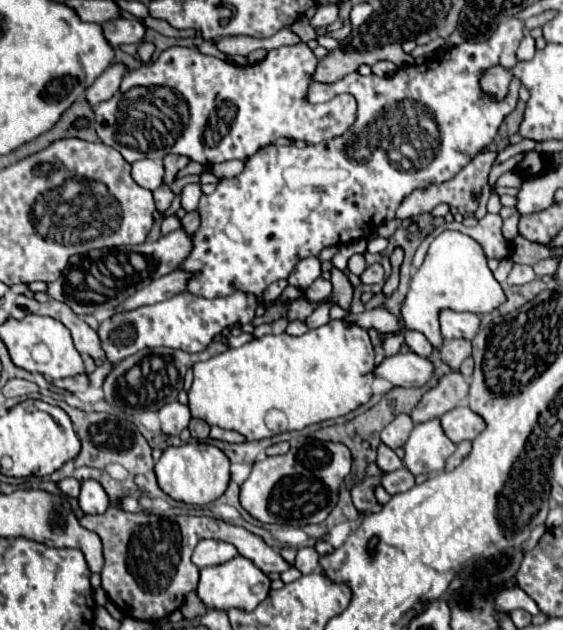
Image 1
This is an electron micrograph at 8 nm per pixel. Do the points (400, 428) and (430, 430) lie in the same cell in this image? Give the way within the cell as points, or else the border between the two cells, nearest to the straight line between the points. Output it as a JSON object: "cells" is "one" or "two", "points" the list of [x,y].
{"cells":"two","points":[[402,450],[405,446],[405,443],[407,442],[407,439],[410,437],[411,431],[414,429],[414,426],[416,424]]}

